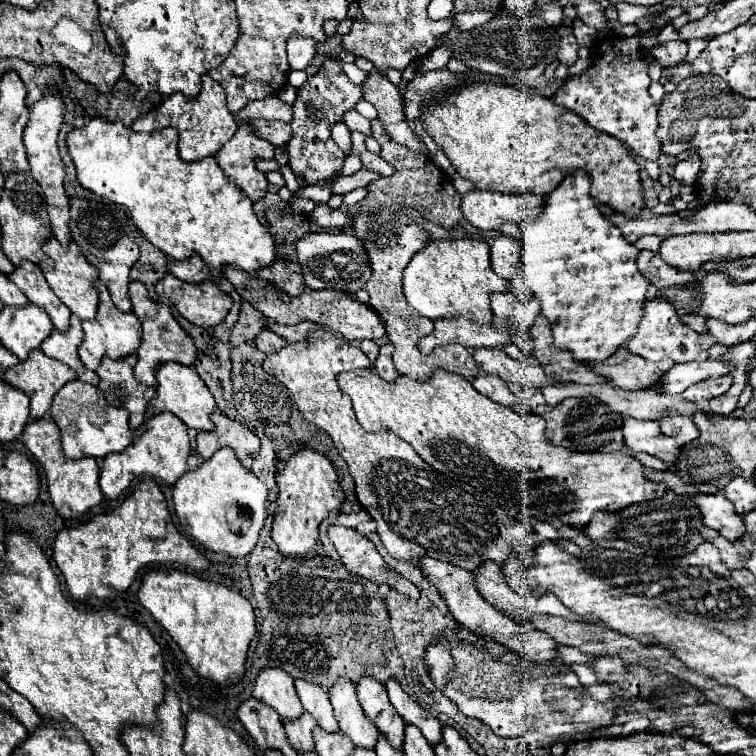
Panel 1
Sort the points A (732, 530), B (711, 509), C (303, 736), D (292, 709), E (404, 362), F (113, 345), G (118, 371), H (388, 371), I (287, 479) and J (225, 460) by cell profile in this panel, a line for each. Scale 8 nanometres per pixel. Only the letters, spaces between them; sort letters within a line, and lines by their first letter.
A B
C
D
E
F
G
H
I
J

